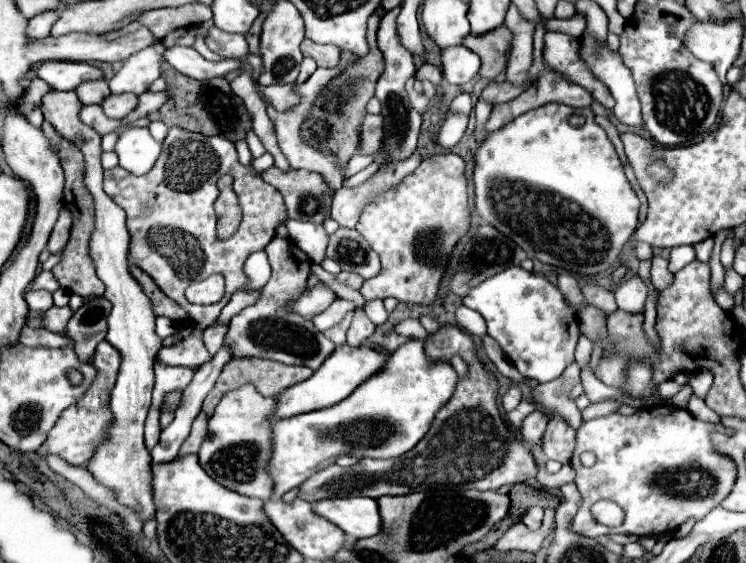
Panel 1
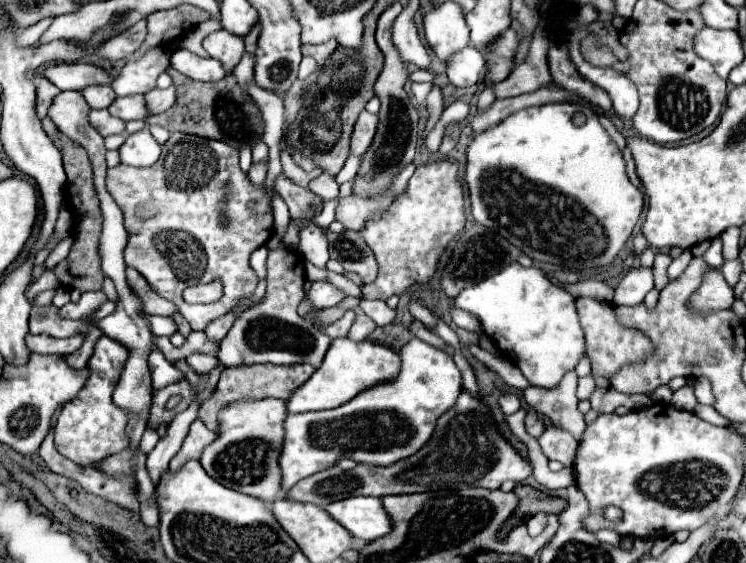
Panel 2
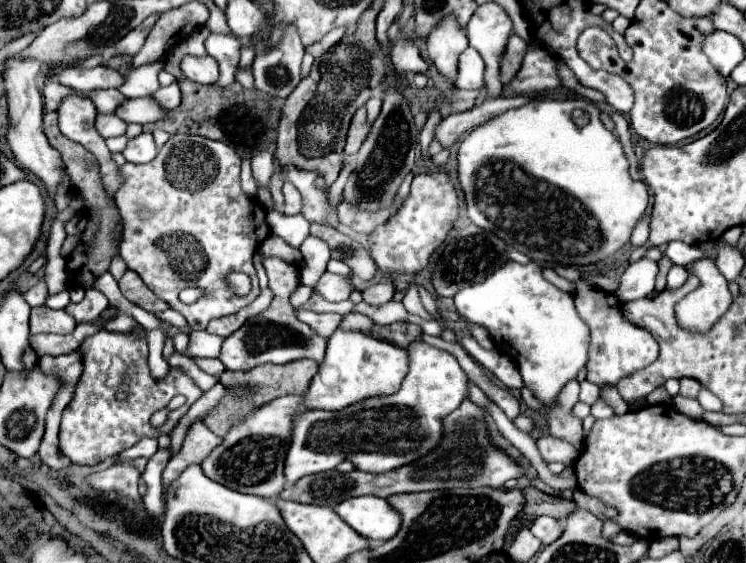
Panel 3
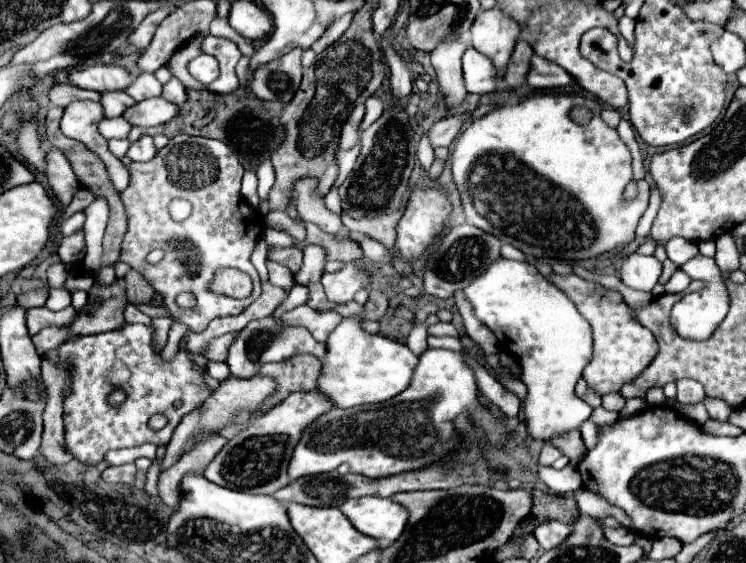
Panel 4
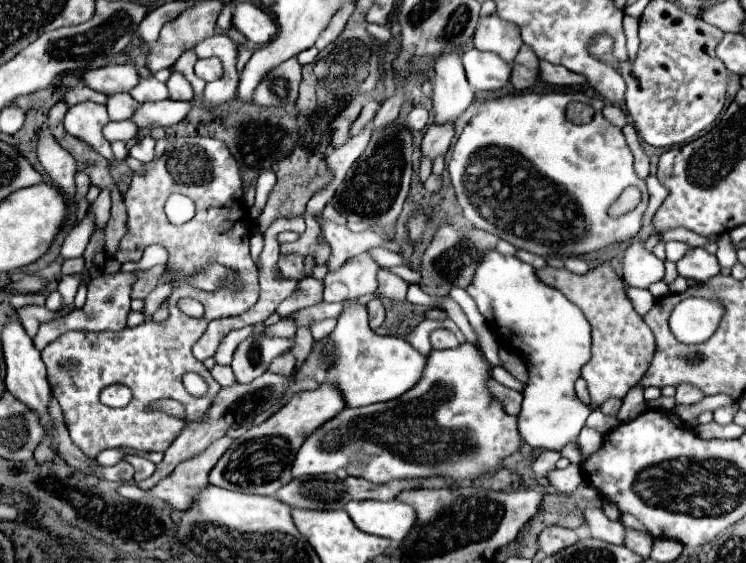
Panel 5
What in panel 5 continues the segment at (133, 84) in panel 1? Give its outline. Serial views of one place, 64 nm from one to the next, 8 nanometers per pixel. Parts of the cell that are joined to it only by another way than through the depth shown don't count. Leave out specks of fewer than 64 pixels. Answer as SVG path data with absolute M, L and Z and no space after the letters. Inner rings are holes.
M154 76L142 78L136 88L132 88L132 98L138 102L148 102L148 100L164 100L168 98L168 88L166 84L158 82Z

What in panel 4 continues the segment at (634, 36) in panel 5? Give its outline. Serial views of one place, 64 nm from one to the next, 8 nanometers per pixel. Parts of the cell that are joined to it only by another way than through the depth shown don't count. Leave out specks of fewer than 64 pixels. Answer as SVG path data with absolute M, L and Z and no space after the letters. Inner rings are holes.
M622 16L622 18L618 20L618 30L620 30L620 34L628 40L630 46L634 44L634 34L632 34L632 32L634 32L634 24L636 24L636 22L634 22L632 18L628 18L628 16Z

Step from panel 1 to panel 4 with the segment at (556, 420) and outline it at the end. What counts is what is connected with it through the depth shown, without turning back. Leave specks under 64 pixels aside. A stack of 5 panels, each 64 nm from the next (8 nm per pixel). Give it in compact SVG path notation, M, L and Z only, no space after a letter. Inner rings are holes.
M542 444L542 450L540 450L540 458L538 462L544 464L544 466L552 466L552 462L556 462L558 458L562 458L562 450L558 450L554 444Z

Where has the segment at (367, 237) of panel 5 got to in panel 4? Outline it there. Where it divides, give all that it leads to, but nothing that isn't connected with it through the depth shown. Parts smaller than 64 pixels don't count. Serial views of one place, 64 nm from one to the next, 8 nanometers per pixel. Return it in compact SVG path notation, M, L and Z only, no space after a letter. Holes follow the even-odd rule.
M298 180L296 194L298 194L298 216L302 220L314 222L324 232L348 238L348 230L344 228L340 216L336 212L330 212L324 204L324 196L316 192L316 180Z

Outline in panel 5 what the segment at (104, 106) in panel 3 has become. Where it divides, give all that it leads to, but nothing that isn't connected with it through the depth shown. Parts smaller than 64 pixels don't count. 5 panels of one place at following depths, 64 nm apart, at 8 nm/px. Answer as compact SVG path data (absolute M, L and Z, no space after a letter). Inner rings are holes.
M126 92L112 94L112 96L108 96L108 102L106 102L110 120L128 120L128 118L132 118L132 114L138 106L140 104L136 100L132 100L132 96Z

